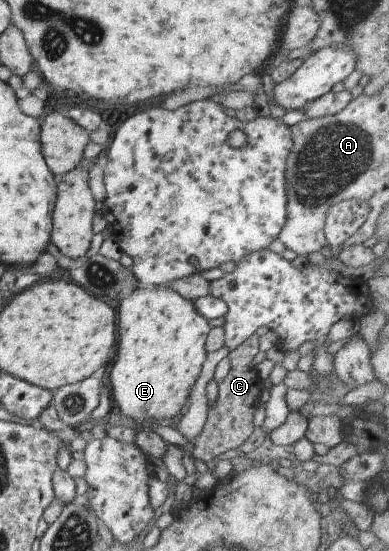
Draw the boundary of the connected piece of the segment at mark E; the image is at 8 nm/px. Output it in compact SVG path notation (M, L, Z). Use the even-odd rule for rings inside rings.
M168 287L139 288L119 305L117 357L113 361L113 379L109 373L106 384L120 412L134 423L143 426L169 419L188 407L193 386L207 359L205 341L211 329L209 320L197 313L191 301Z

